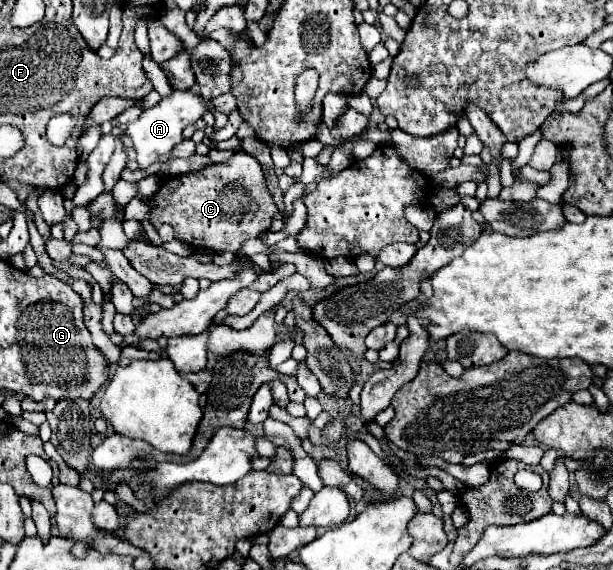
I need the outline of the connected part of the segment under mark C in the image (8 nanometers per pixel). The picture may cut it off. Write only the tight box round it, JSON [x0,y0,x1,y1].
[140,151,278,251]

